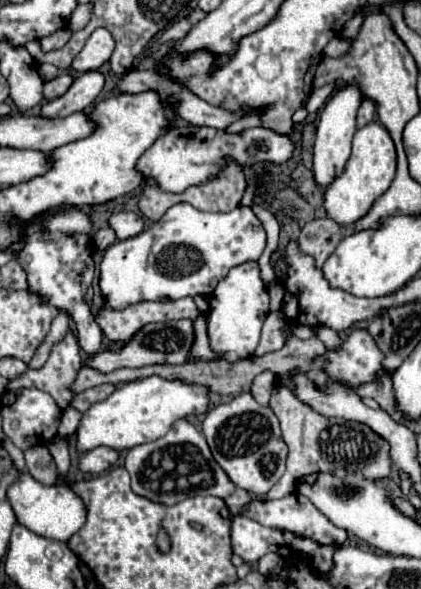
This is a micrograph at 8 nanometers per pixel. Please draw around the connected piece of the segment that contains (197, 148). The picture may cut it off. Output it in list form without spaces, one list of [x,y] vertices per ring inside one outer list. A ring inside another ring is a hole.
[[[176,127],[168,131],[164,137],[160,137],[144,157],[138,161],[138,169],[144,177],[152,177],[158,181],[158,185],[164,191],[170,193],[182,193],[188,185],[204,183],[210,175],[216,175],[224,163],[226,157],[234,157],[240,165],[254,165],[254,163],[284,163],[290,159],[294,151],[294,145],[290,137],[282,137],[272,133],[264,127],[246,129],[244,133],[228,135],[226,131],[208,129],[208,127]]]

